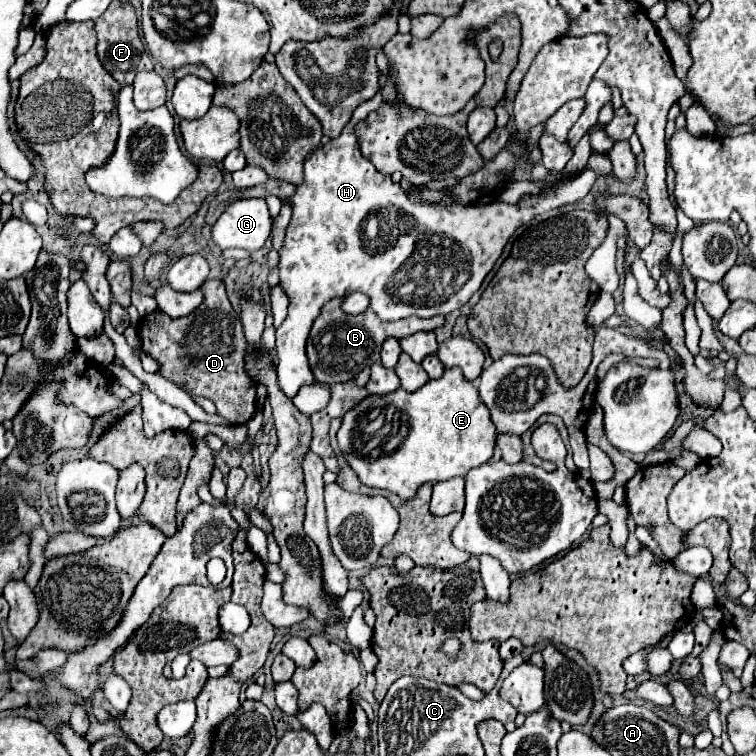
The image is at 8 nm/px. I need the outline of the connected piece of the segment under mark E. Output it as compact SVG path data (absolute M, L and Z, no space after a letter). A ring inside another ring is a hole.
M447 368L439 380L429 380L415 392L405 392L399 388L385 396L365 398L357 408L345 414L337 440L349 466L357 472L365 486L383 488L395 492L403 500L409 500L425 482L435 484L455 476L465 476L471 468L489 462L493 458L497 430L491 422L489 410L477 396L473 382L465 380L459 368ZM387 404L395 404L397 412L405 412L409 416L409 434L391 454L379 458L361 458L353 448L353 435L361 424L361 418L373 408L385 408Z

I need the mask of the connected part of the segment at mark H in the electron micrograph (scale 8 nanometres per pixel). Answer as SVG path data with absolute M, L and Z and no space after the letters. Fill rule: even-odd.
M380 72L380 90L375 98L369 102L363 102L361 106L355 108L349 124L341 130L341 134L333 140L329 140L325 146L319 146L307 160L305 160L305 178L297 192L287 198L285 202L291 204L293 216L287 226L287 236L285 236L285 248L281 250L281 262L279 262L279 272L281 272L281 286L285 288L289 296L289 314L285 322L277 328L277 354L279 354L279 366L277 366L277 384L279 390L293 398L299 388L315 384L315 376L309 368L307 356L305 356L305 342L309 336L309 328L317 314L321 312L321 306L335 298L335 296L345 296L349 292L363 292L365 296L371 298L371 308L381 320L403 320L407 316L419 316L419 318L431 318L437 314L451 314L453 310L459 310L469 302L469 298L479 290L481 282L489 274L489 270L495 266L497 258L501 256L507 240L513 236L513 232L523 226L525 222L533 220L537 214L561 208L565 204L575 204L583 200L595 180L597 174L593 170L583 170L577 176L565 180L559 184L557 190L547 192L545 196L525 196L519 204L505 204L505 202L493 202L481 206L435 206L427 202L411 202L407 192L391 180L391 176L377 172L377 168L363 158L359 152L357 136L355 136L355 124L365 118L371 110L379 108L382 103L382 89L387 81L386 76ZM371 212L377 212L379 218L379 228L385 234L383 238L387 244L371 252L361 238L361 224L367 220ZM391 228L397 228L395 244L391 244L393 236L387 232L393 232Z

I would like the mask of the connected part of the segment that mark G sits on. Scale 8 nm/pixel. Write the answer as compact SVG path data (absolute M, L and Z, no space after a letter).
M263 198L233 202L213 224L213 242L225 248L259 250L271 236L271 214Z

